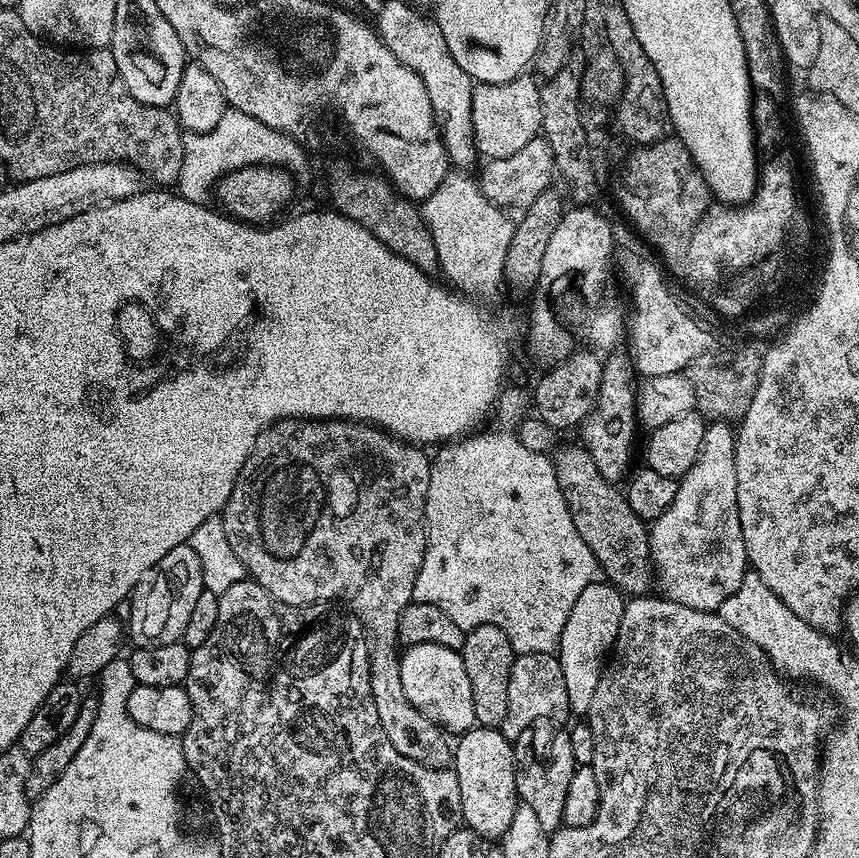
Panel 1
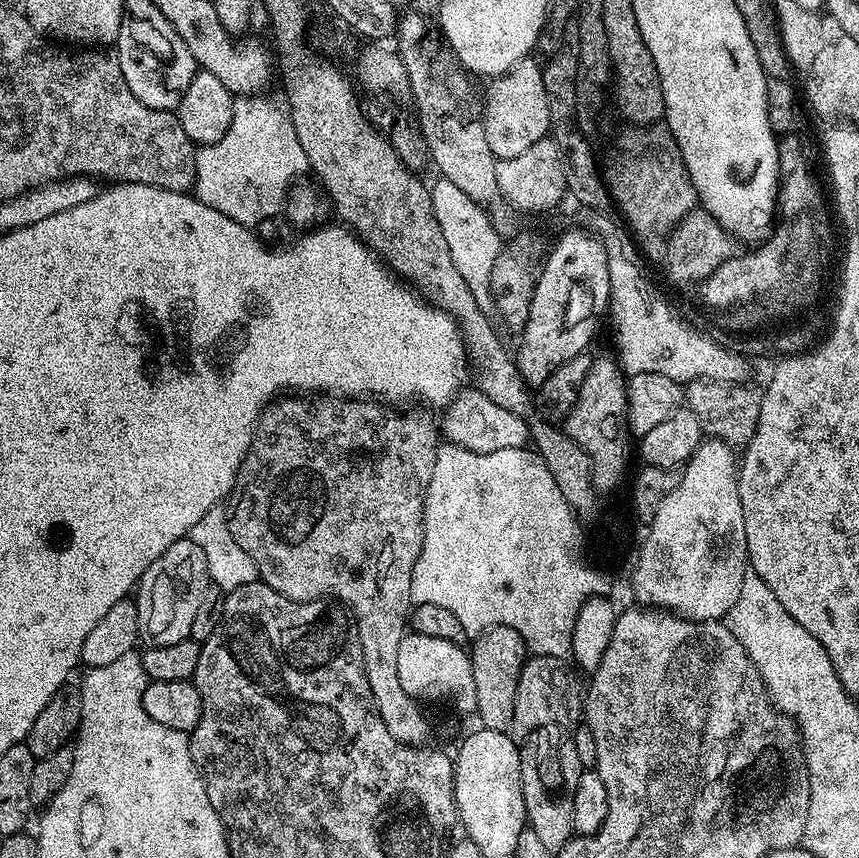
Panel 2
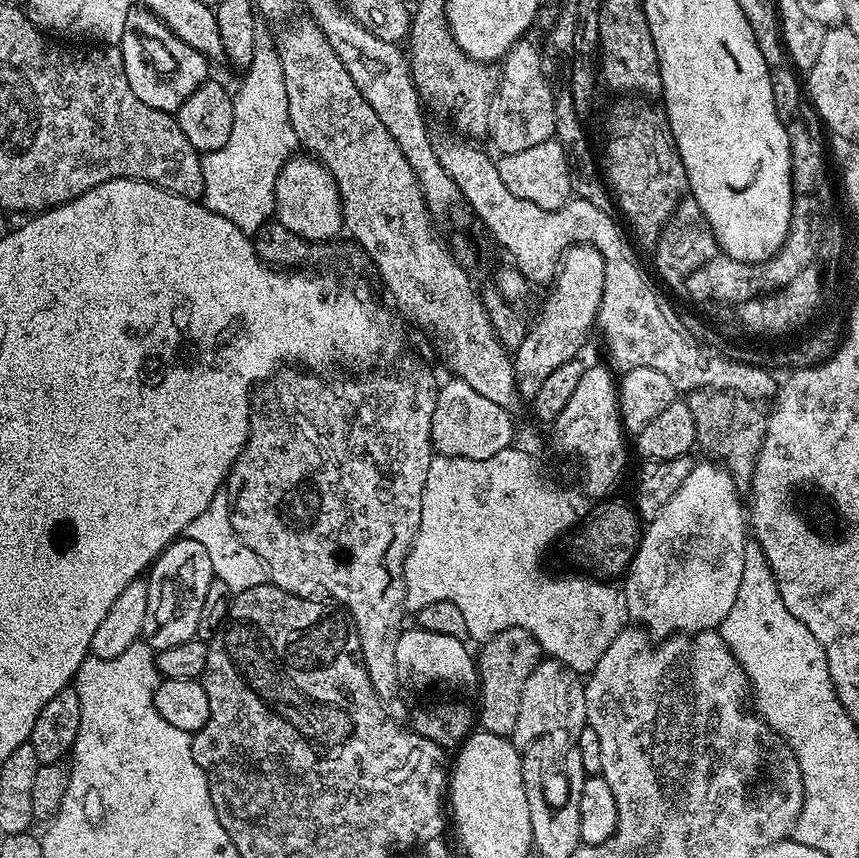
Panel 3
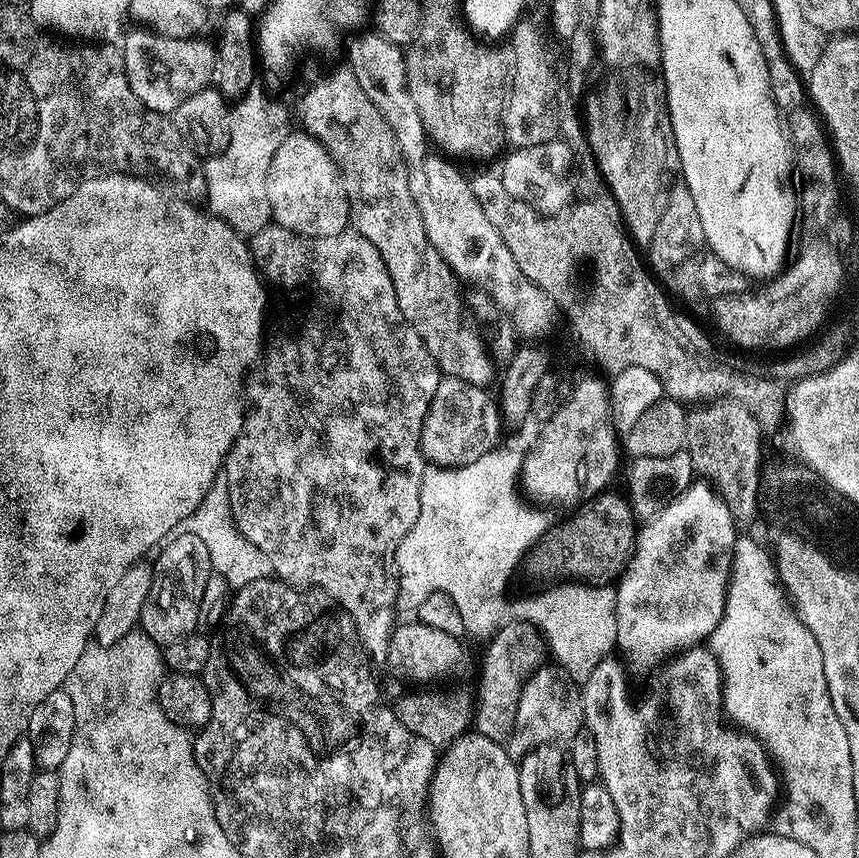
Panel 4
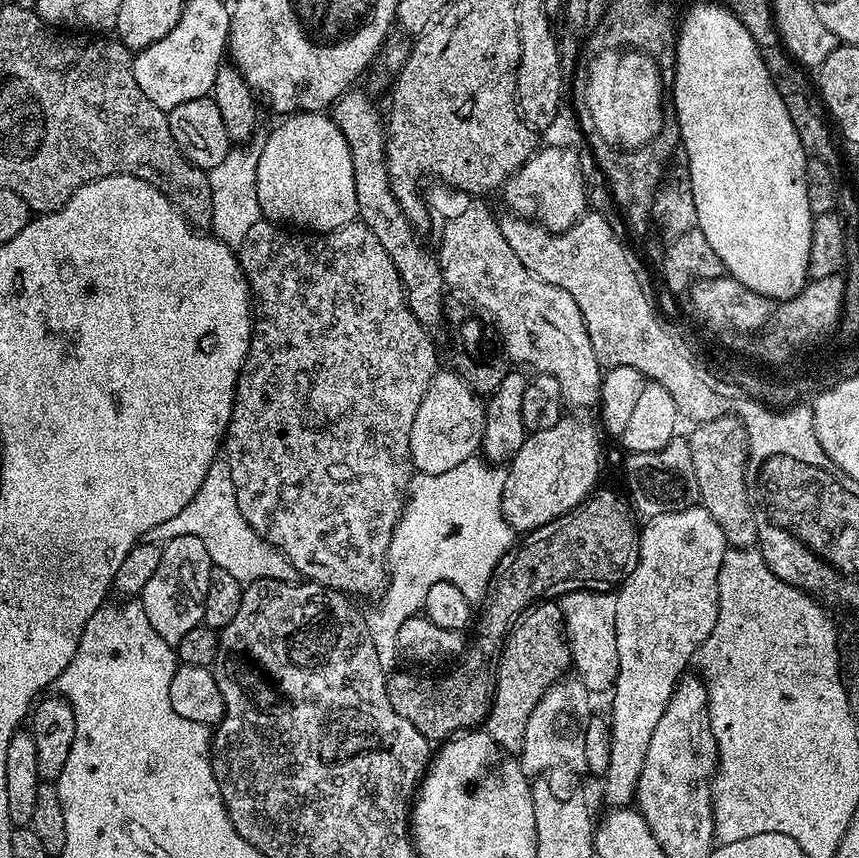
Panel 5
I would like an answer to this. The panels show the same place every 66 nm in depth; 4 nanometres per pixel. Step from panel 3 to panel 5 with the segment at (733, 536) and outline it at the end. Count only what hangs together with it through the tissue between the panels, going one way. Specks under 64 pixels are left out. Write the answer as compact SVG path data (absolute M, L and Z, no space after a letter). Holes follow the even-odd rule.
M693 506L651 517L645 524L648 525L643 525L640 533L638 562L634 570L625 576L624 583L619 585L614 596L618 674L610 692L610 762L602 777L604 796L612 806L628 806L633 803L638 778L642 774L642 762L646 758L646 746L650 746L650 734L664 713L673 689L689 671L688 663L691 660L693 663L694 657L718 622L718 574L726 551L718 522L702 506Z

